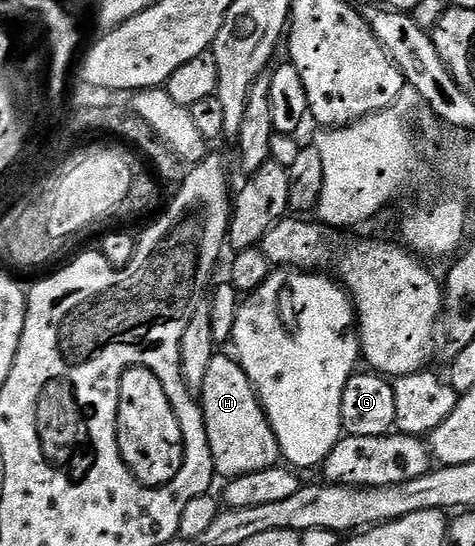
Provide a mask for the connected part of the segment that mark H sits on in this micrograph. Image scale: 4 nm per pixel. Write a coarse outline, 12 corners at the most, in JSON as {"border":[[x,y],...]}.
{"border":[[215,353],[200,401],[219,479],[279,465],[238,361]]}

